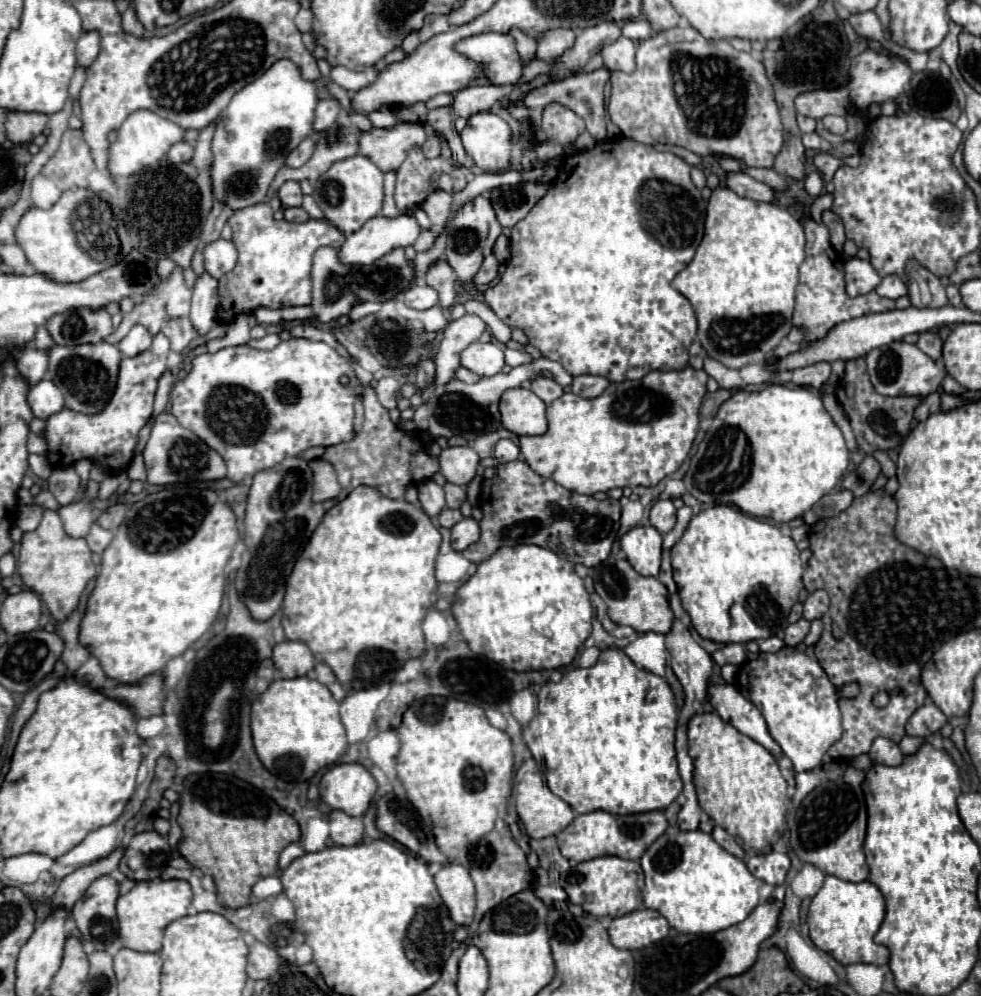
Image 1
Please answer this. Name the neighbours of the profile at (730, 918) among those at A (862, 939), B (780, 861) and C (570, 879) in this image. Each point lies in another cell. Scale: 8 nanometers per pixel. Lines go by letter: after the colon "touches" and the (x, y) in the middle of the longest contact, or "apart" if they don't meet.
A: apart
B: touches (751, 872)
C: touches (643, 882)

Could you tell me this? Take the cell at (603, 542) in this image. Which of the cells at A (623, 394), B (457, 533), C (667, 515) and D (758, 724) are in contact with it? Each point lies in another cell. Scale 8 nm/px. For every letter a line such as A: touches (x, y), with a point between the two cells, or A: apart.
A: touches (552, 479)
B: touches (478, 537)
C: apart
D: apart

